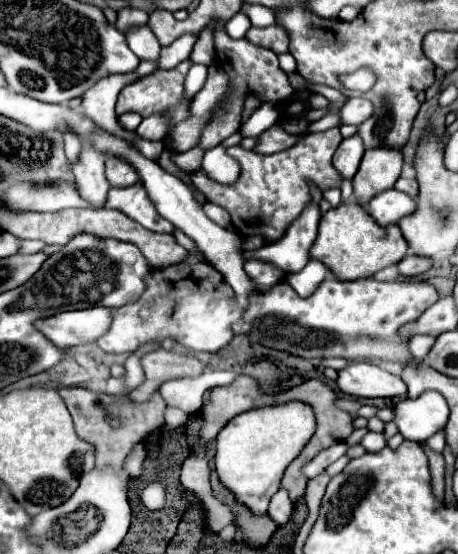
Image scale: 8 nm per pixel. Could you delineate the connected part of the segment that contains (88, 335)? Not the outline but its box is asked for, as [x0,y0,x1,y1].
[35,306,111,348]

